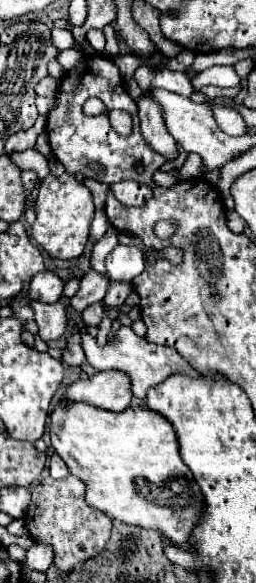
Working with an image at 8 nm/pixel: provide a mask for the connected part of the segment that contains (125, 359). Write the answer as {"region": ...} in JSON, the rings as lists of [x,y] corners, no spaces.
{"region":[[[122,325],[122,327],[108,339],[108,343],[106,343],[104,347],[98,347],[96,337],[84,333],[84,335],[82,335],[82,349],[84,349],[84,353],[86,353],[88,363],[90,363],[96,371],[114,369],[114,371],[122,371],[124,375],[128,375],[128,377],[130,377],[132,395],[138,397],[138,399],[144,399],[144,397],[146,397],[146,391],[148,391],[150,387],[156,387],[158,383],[162,383],[162,379],[166,379],[168,375],[174,375],[174,373],[198,375],[198,373],[190,367],[190,363],[186,363],[186,359],[178,355],[176,349],[150,343],[150,341],[138,337],[138,335],[136,335],[130,327],[126,327],[126,325]]]}

